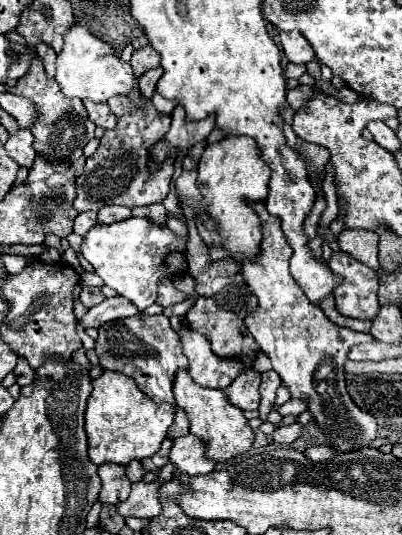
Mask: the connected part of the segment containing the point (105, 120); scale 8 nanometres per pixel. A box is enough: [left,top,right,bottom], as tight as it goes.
[84,100,116,130]

